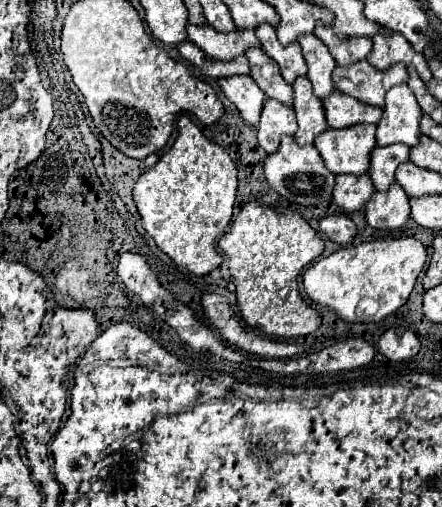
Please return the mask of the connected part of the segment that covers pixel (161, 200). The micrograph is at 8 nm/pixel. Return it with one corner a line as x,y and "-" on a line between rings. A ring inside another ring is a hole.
188,114
178,118
178,136
172,148
158,160
156,166
148,168
134,186
134,202
142,220
142,228
154,238
156,246
168,254
174,264
186,268
196,276
206,276
222,264
222,256
216,252
216,238
220,238
232,218
232,208
238,188
238,172
230,154
218,144
210,142
200,128
190,120

